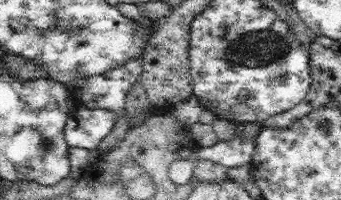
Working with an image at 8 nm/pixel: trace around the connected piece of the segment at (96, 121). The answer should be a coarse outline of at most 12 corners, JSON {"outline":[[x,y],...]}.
{"outline":[[81,106],[64,127],[69,147],[97,148],[118,118]]}

